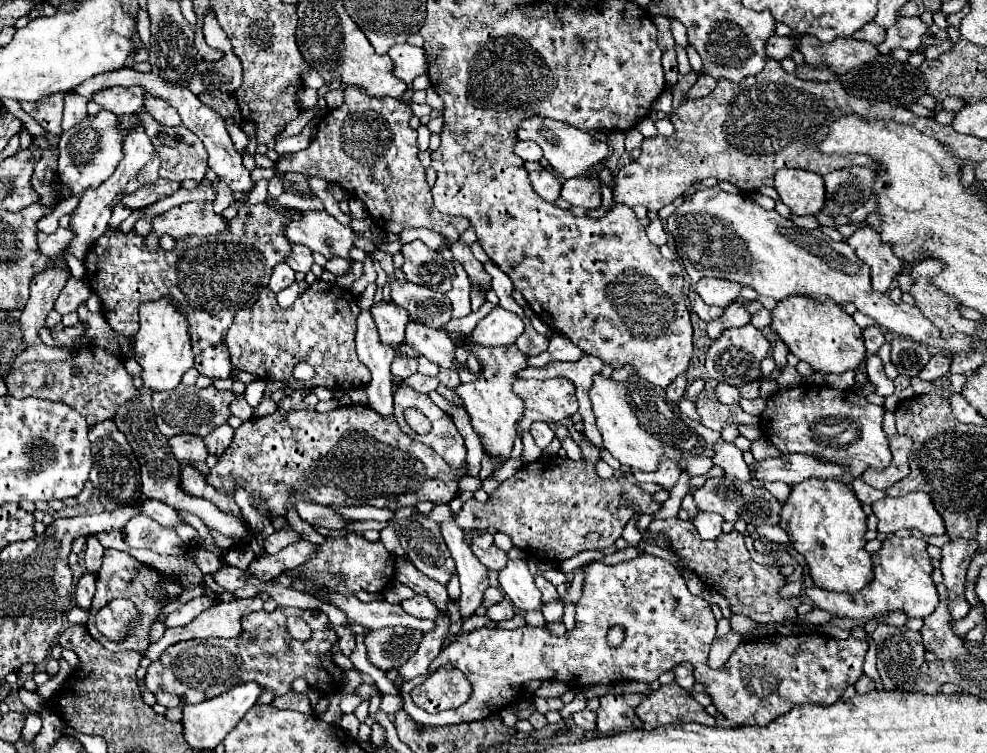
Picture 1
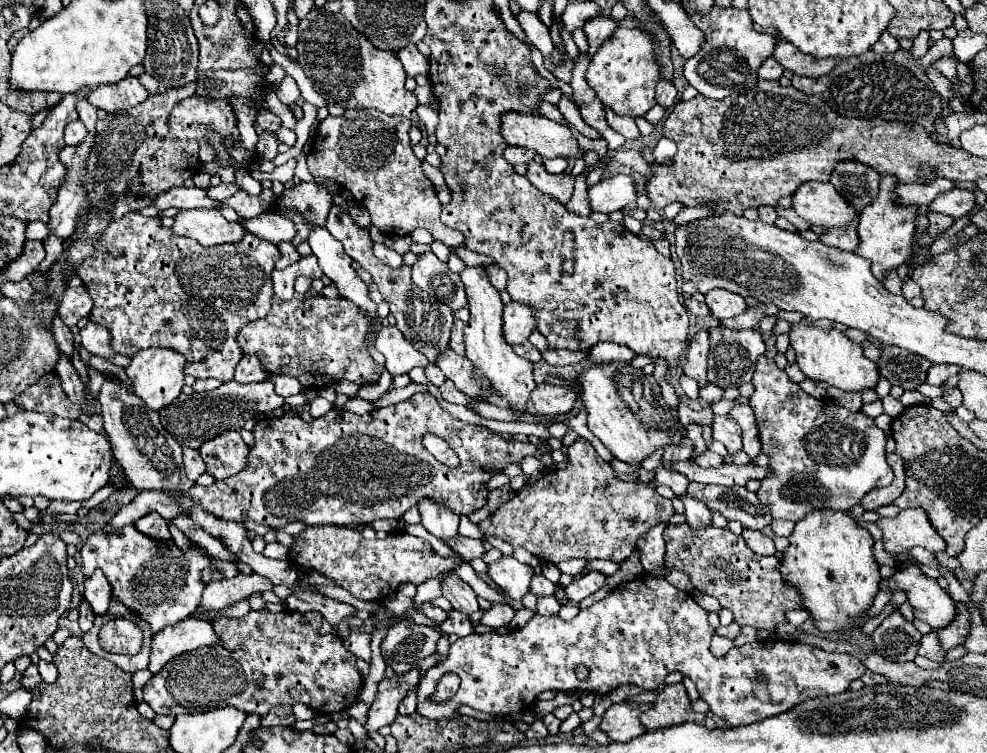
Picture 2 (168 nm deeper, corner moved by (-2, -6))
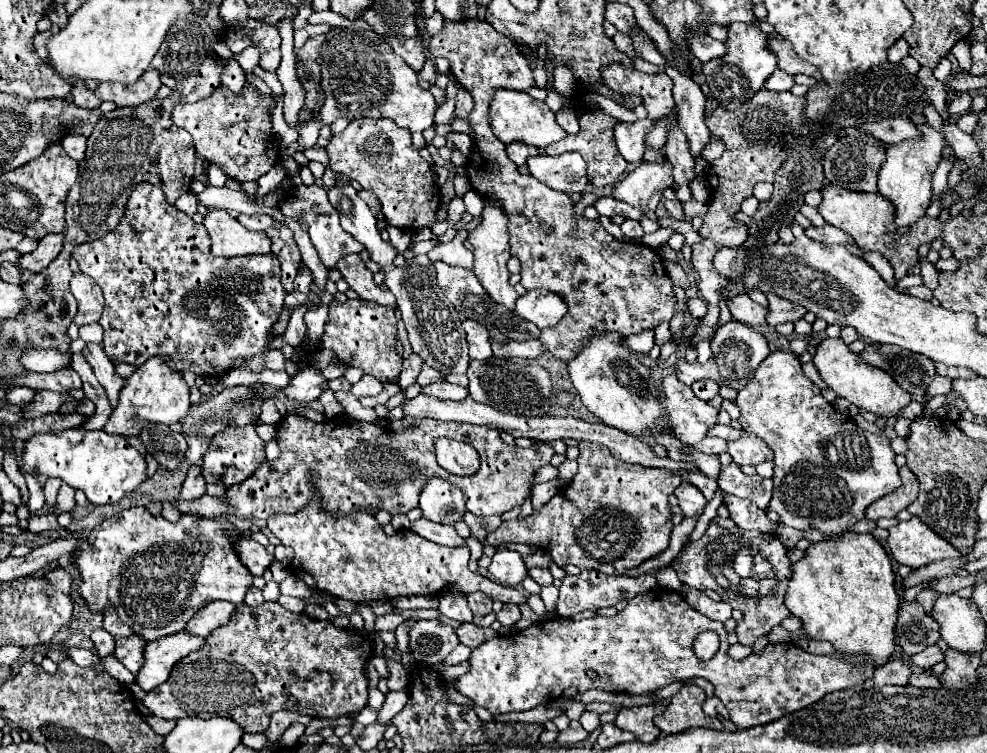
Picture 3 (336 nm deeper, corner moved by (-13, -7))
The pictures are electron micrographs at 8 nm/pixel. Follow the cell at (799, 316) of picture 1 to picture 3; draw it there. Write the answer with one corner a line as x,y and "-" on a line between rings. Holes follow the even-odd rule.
826,338
824,342
820,342
814,354
814,364
828,388
832,388
840,398
846,398
860,410
872,412
880,418
900,418
902,410
912,402
912,396
904,392
890,374
876,366
864,364
860,356
850,352
840,338

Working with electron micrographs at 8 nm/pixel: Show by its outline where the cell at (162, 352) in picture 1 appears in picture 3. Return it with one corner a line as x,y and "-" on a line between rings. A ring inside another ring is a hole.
162,356
146,360
124,384
118,396
118,406
114,408
112,416
104,424
104,432
122,434
122,436
140,436
146,424
174,424
180,422
190,408
190,388
182,380
182,374
170,370

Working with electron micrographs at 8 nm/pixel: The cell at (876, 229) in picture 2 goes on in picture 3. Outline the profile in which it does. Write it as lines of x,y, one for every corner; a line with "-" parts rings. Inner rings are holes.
916,124
916,128
920,128
920,136
916,136
914,140
902,140
900,144
892,144
886,148
886,160
878,176
880,194
896,206
898,230
892,234
892,238
898,238
902,232
908,230
910,224
926,214
926,208
932,202
932,174
942,160
942,152
946,148
940,132
936,132
930,124

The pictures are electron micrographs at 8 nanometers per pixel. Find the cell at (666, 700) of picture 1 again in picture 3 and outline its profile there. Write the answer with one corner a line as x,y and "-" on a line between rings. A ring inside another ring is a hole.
686,684
678,694
672,696
666,712
660,716
654,716
654,724
664,734
678,734
688,728
722,730
722,722
718,718
710,718
704,714
702,710
704,700
706,700
706,694
702,688
694,684

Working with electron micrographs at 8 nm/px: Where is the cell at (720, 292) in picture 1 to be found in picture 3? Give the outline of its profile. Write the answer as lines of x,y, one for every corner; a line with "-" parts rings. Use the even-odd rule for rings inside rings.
738,294
736,298
732,298
728,302
728,308
732,312
732,318
746,324
746,326
762,326
766,324
766,316
768,316
768,308
752,302
748,298
748,294

